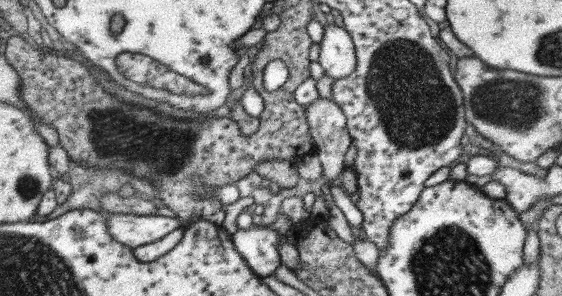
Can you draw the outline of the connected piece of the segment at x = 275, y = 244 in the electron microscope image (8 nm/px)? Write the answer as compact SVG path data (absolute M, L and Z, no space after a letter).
M258 225L249 230L238 229L232 238L239 254L243 255L254 272L262 277L269 277L283 264L279 256L281 240L297 246L300 239L300 225L294 225L285 234L273 230L270 225Z

